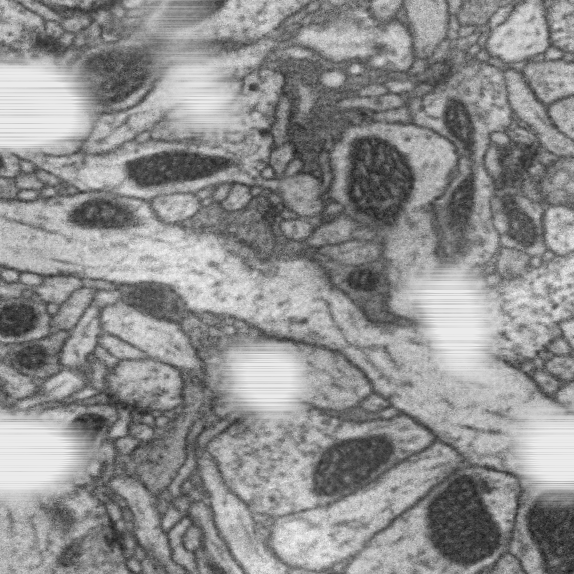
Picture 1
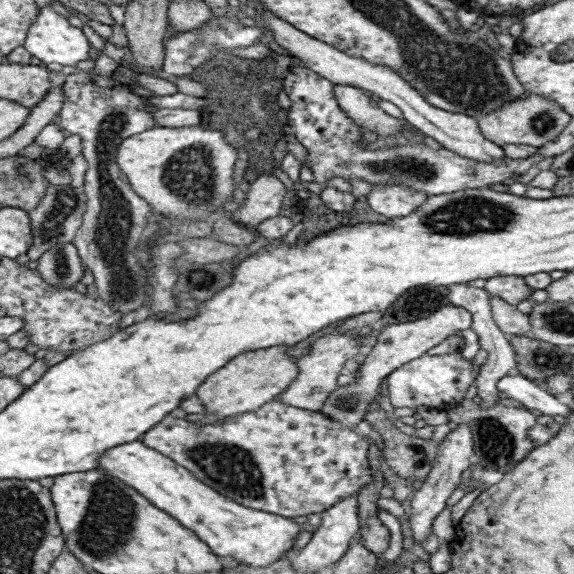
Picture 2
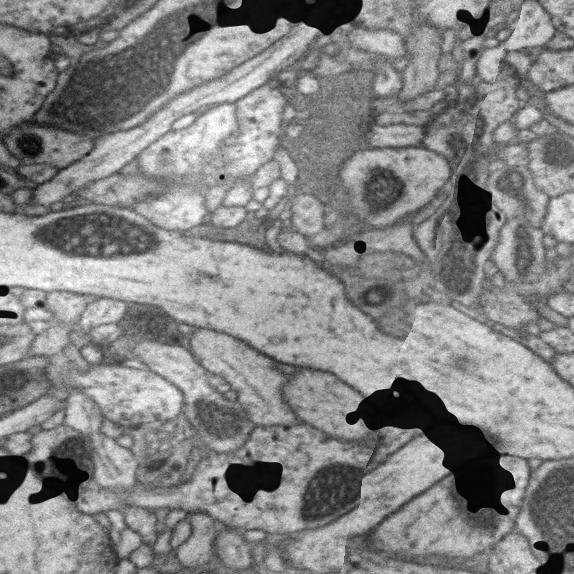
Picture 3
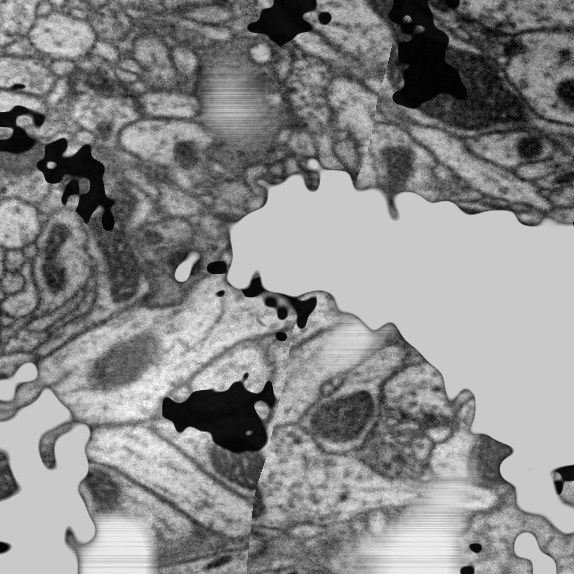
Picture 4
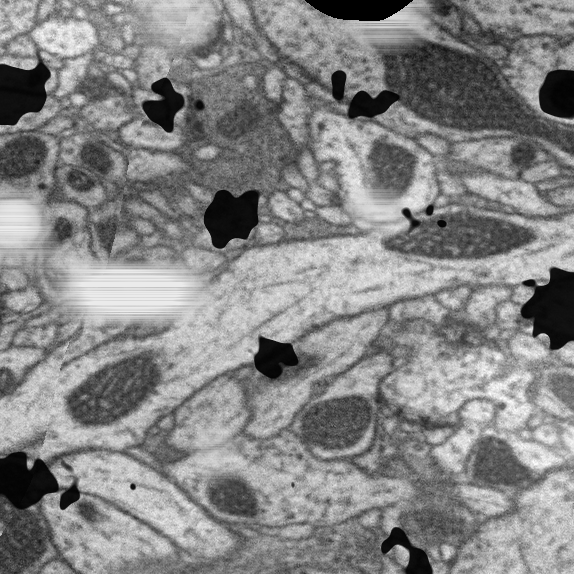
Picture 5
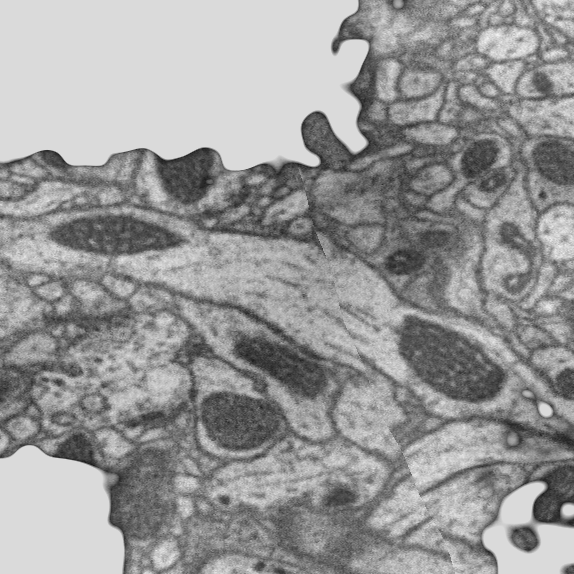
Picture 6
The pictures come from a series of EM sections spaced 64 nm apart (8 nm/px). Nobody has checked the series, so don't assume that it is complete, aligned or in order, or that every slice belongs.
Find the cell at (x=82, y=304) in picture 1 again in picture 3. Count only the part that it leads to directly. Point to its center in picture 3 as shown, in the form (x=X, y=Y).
(x=51, y=342)

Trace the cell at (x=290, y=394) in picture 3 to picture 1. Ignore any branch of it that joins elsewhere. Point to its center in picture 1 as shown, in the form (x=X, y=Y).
(x=319, y=377)

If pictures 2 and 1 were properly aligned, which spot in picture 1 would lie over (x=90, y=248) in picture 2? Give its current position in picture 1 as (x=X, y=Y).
(x=483, y=248)

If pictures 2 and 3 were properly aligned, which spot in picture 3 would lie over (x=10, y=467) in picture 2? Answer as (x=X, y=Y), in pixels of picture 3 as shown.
(x=569, y=450)

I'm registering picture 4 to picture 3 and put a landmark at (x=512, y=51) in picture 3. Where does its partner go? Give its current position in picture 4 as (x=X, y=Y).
(x=70, y=54)

